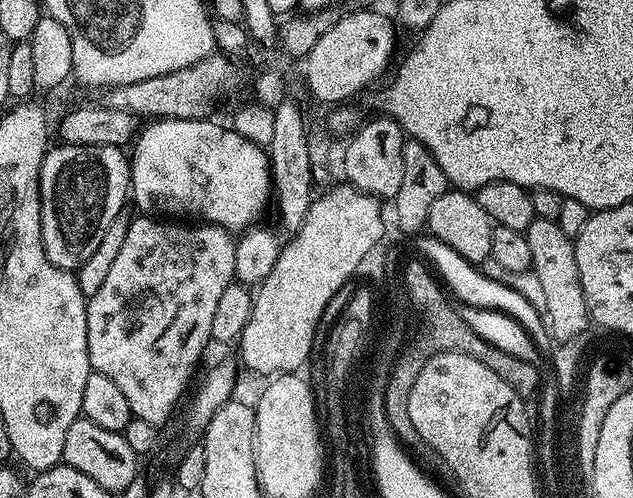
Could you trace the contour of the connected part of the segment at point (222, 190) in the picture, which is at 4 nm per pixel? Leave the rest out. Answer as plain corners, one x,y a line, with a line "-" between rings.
204,118
202,120
157,120
157,119
152,119
150,122
144,123
142,125
141,131
138,133
138,135
136,135
136,137
133,141
133,147
135,147
135,156
134,156
134,152
133,152
133,155
130,157
130,160
129,160
129,165
131,168
131,186
130,186
129,192
130,192
130,195
133,197
133,204
134,204
134,200
135,200
135,204
137,207
139,207
138,211
140,213
162,214
164,217
167,217
167,218
183,218
183,217
186,217
186,216
183,216
186,214
186,212
192,212
192,214
195,215
192,217
198,218
200,221
203,221
203,222
206,222
209,224
216,224
218,228
226,228
228,230
236,230
235,228
239,228
238,230
246,230
246,229
252,227
252,225
254,225
256,223
256,221
258,221
255,219
257,219
258,216
261,215
262,212
266,210
267,204
268,204
268,208
269,208
269,201
272,199
272,196
273,196
273,185
271,182
271,169
269,167
269,157
268,157
266,151
264,151
264,149
262,147
260,147
260,145
254,144
252,142
252,140
250,140
249,138
245,138
234,127
222,128
221,125
214,124
214,122
211,121
211,118

